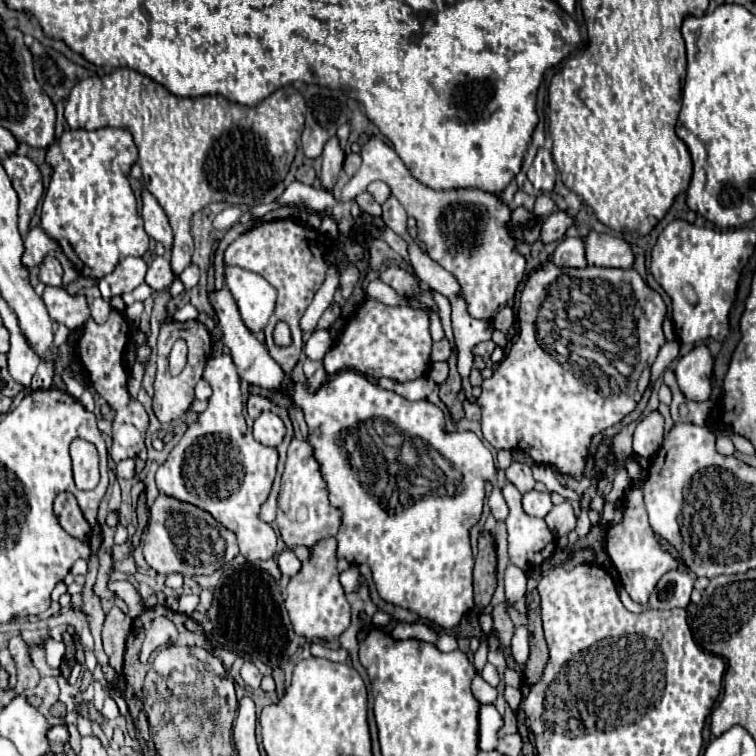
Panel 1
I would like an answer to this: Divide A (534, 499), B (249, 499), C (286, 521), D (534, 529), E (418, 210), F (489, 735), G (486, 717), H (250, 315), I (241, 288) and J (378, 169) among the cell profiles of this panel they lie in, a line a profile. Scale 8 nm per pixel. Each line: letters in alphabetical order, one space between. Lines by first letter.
A
B
C
D
E J
F G
H I

